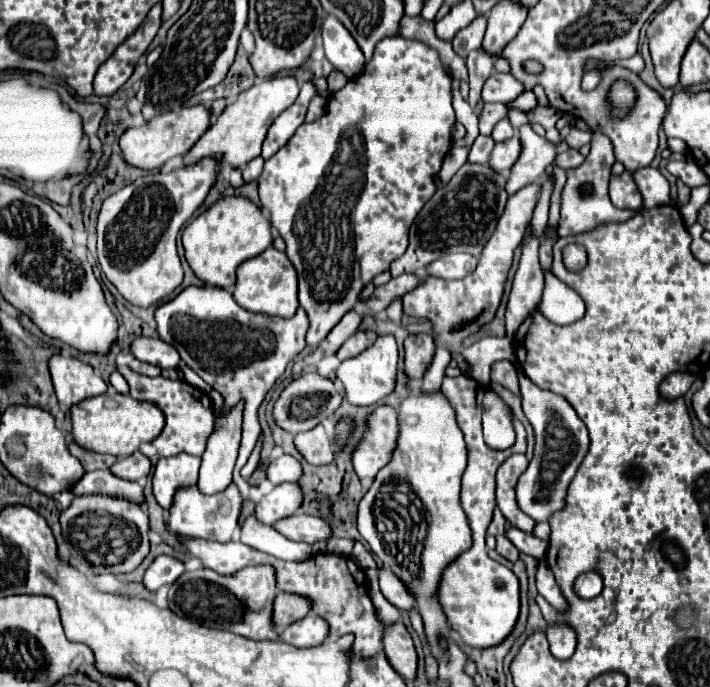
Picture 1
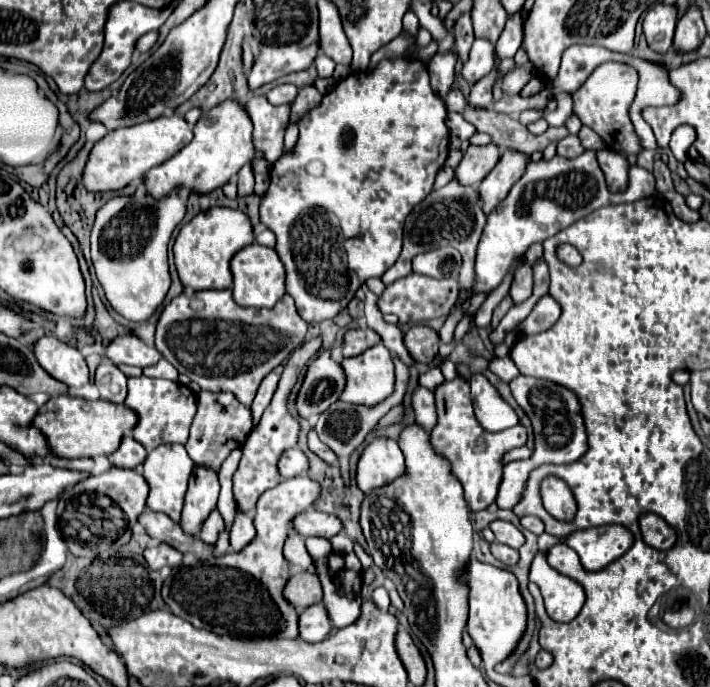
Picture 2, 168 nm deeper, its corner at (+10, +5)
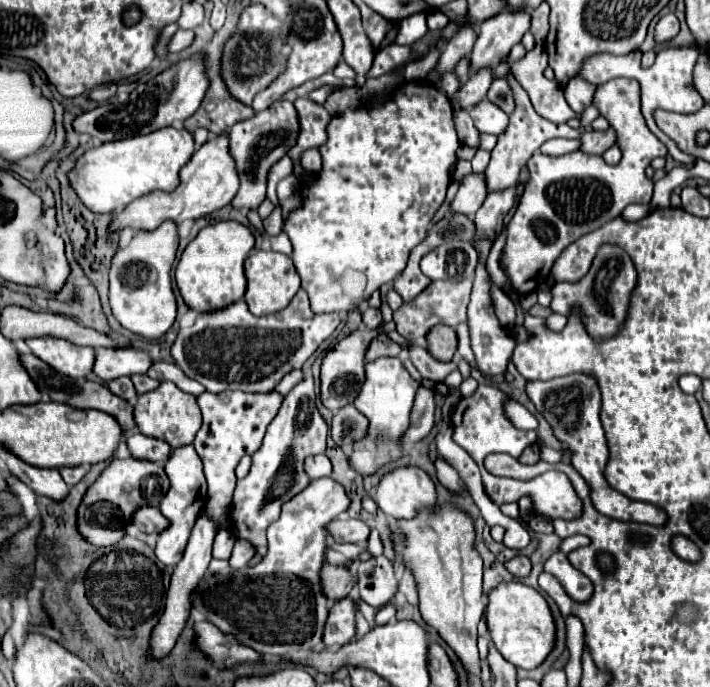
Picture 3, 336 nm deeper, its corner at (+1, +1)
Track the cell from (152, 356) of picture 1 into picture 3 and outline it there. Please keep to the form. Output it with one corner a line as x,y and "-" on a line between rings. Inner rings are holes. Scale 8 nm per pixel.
98,349
96,351
96,361
92,371
102,379
102,381
114,381
124,375
136,375
136,373
146,373
148,367
152,365
150,357
144,351
138,349
122,349
122,351
110,351
110,349

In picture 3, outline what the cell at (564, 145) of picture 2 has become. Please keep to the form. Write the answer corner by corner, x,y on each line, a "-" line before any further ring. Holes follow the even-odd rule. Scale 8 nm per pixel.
612,127
608,131
590,131
582,135
582,151
592,155
602,155
614,143
616,143
616,131

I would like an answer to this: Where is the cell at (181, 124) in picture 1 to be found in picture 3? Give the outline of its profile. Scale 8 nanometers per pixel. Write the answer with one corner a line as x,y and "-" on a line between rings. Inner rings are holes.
158,129
154,133
142,135
142,137
128,137
120,141
102,143
100,147
88,149
82,157
76,159
76,171
72,169
68,173
68,181
80,201
94,213
120,213
128,203
132,203
138,197
144,197
152,191
174,191
180,185
180,169
184,163
190,161
194,153
194,139
192,133
186,129

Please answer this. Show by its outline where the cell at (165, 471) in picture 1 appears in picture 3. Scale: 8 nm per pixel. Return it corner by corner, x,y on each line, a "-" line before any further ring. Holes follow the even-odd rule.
184,445
184,447
178,447
178,449
172,451
172,455
166,463
166,473
170,475
170,491
162,499
160,511
170,521
170,525
158,537
156,555
158,555
158,559
162,559
162,563
176,567
178,561
182,559
182,555
184,555
192,527
194,527
198,515
202,513
202,509
206,505
208,487
206,487
206,479
204,479
204,473
202,473
202,461
200,461
200,457
198,457
198,453
192,445

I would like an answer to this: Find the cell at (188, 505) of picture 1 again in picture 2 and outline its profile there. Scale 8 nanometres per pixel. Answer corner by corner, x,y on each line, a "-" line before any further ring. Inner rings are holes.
213,509
213,511
209,513
209,517
203,521
199,537
205,539
205,543
215,543
215,541
217,541
217,535
219,535
219,531
221,531
223,527
225,527
225,525
223,525
221,513
219,513
217,509

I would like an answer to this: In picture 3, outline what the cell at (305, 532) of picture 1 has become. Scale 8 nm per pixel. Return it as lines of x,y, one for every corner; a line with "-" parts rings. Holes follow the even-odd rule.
336,519
330,523
330,535
338,543
366,543
370,527
358,519

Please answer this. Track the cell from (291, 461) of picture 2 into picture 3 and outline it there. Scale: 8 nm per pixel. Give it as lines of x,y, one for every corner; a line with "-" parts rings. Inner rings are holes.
326,455
310,457
310,459
306,459
306,473
308,473
312,479
330,475
330,473
332,473
332,463
330,463
330,459
328,459

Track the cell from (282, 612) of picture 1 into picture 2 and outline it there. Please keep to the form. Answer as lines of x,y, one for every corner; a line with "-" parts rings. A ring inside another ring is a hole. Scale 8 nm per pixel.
303,571
297,575
291,575
287,585
283,587
283,597
287,603
291,603
299,613
315,603
321,603
323,589
319,583
319,577
315,573

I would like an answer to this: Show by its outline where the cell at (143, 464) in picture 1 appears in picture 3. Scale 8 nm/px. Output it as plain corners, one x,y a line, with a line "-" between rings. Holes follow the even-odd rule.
138,429
127,431
128,447
134,457
138,459
150,459
152,463
164,465
172,453
172,447
162,439
150,439
142,435

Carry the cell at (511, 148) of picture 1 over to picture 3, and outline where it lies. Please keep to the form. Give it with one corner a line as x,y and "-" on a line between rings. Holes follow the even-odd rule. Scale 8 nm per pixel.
474,173
466,175
460,183
460,189
458,189
456,197
450,203
450,213
452,215
474,217
474,213
484,203
484,199
486,199
484,175
474,175

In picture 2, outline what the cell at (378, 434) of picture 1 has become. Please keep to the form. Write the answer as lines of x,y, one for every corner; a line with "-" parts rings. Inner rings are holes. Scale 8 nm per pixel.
377,437
369,441
357,461
357,487
365,493
385,483
391,483
395,475
405,471
403,453
395,439

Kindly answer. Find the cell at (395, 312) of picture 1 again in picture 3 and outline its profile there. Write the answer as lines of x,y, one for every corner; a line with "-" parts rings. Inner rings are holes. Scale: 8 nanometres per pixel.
392,320
381,328
377,329
356,329
350,335
346,335
322,361
322,403
330,409
330,411
338,411
344,405
354,403
354,399
360,393
360,387
366,381
366,373
364,373
364,357
366,357
366,349
370,345
370,341
381,333
388,333
396,329
396,324

